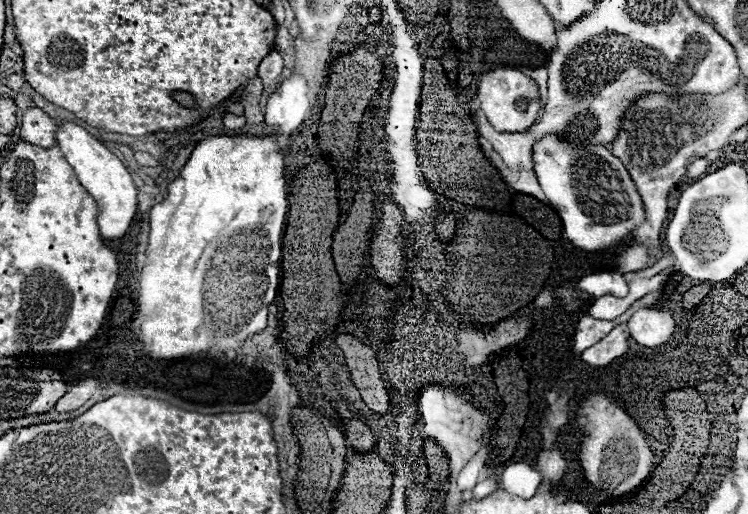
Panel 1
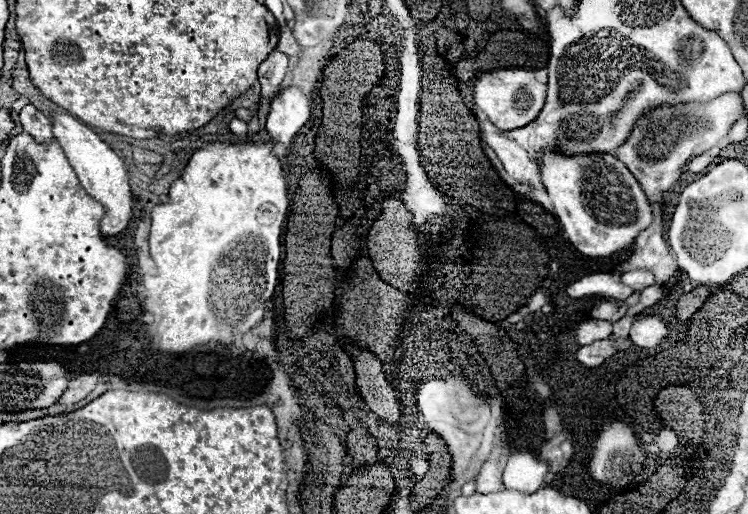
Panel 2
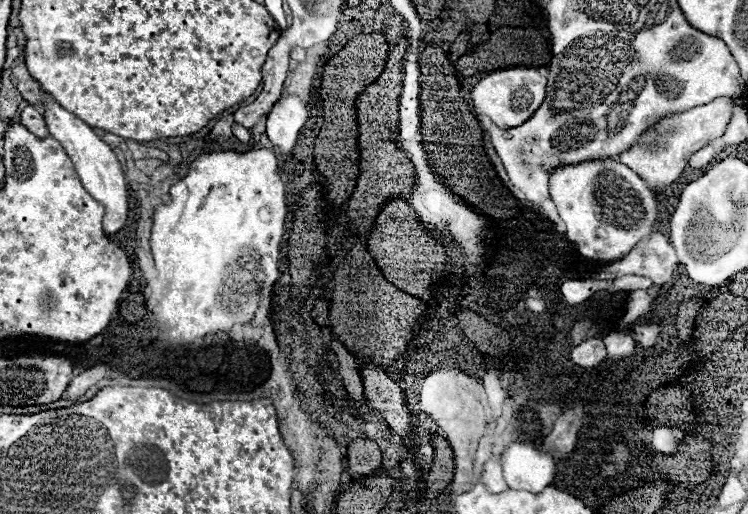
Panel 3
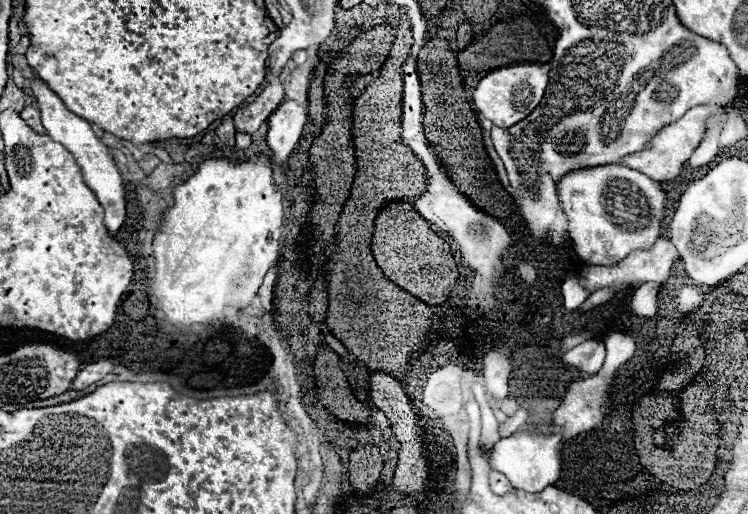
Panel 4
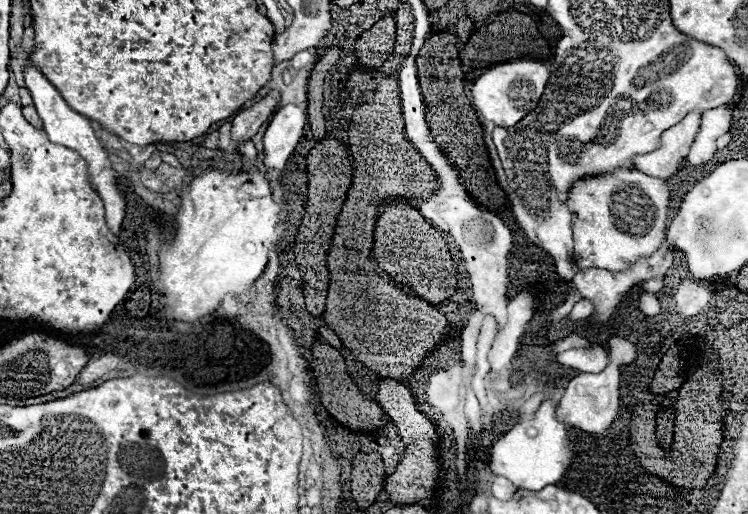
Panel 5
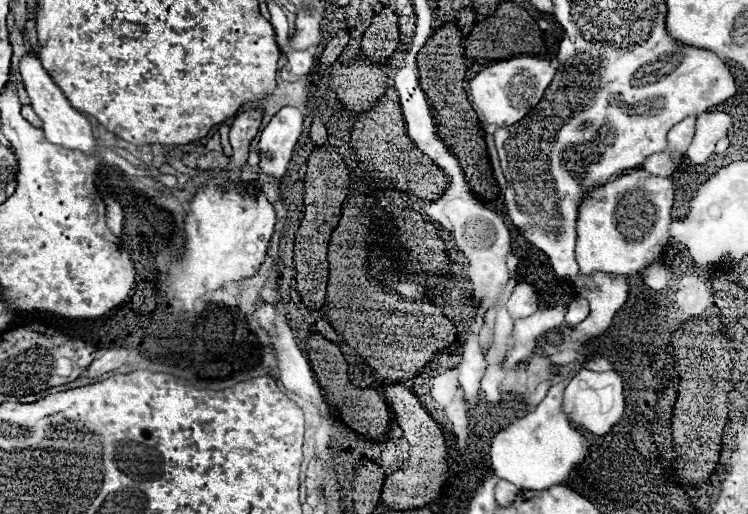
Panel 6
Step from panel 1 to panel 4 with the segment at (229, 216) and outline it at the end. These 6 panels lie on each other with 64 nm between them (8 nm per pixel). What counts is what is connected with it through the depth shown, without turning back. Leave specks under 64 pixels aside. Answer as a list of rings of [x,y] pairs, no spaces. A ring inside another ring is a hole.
[[[252,156],[246,162],[228,162],[228,160],[206,160],[196,174],[192,174],[188,178],[186,184],[178,186],[174,190],[174,198],[176,204],[172,208],[168,208],[168,212],[162,216],[162,224],[160,230],[154,238],[154,256],[156,256],[156,276],[154,276],[154,296],[160,302],[160,308],[166,314],[166,320],[170,324],[174,324],[178,330],[188,332],[190,324],[214,324],[214,322],[228,322],[228,318],[224,316],[224,310],[228,304],[234,304],[238,308],[244,308],[246,304],[250,304],[256,298],[256,292],[262,284],[264,274],[270,270],[270,266],[276,262],[278,258],[278,238],[280,238],[280,224],[282,224],[282,194],[274,188],[274,180],[272,180],[272,164],[268,160],[268,156]]]

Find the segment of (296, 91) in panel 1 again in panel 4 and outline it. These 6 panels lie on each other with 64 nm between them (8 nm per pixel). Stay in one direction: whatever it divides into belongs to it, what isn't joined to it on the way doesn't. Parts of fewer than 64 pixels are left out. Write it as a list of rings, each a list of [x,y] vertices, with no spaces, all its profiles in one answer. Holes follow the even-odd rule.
[[[286,100],[282,102],[268,118],[268,148],[272,150],[270,160],[274,164],[286,160],[290,156],[290,152],[296,148],[300,136],[302,136],[302,128],[308,120],[306,108],[300,106],[294,100]]]

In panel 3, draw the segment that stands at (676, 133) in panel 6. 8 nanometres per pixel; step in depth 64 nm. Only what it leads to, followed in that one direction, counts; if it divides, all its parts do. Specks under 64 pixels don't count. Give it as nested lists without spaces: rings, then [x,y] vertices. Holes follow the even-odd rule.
[[[716,98],[710,104],[696,106],[682,114],[672,114],[670,118],[664,118],[656,126],[652,126],[650,132],[646,132],[634,146],[634,150],[626,150],[624,154],[620,154],[620,162],[630,166],[642,178],[646,178],[652,190],[664,188],[684,172],[694,152],[698,152],[702,146],[724,134],[732,116],[732,106],[732,98]]]

